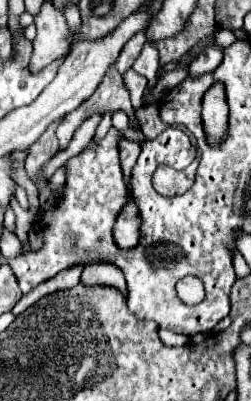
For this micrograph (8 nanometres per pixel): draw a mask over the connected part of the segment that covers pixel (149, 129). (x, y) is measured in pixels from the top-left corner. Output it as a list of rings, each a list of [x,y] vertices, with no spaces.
[[[142,106],[136,110],[136,116],[146,140],[153,140],[166,130],[166,124],[158,118],[158,106]]]

